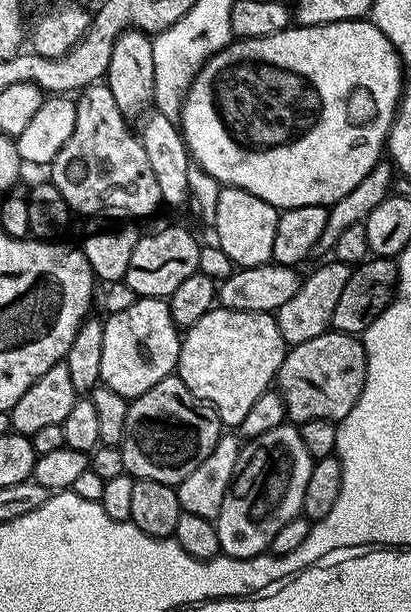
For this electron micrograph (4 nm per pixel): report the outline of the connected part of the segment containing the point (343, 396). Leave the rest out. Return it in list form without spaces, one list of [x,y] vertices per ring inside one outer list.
[[[328,331],[309,342],[300,342],[287,351],[284,362],[276,377],[276,390],[282,396],[287,417],[301,426],[304,422],[312,422],[312,418],[339,421],[346,417],[348,410],[356,406],[356,398],[360,398],[360,390],[364,390],[364,378],[368,370],[368,358],[357,335],[348,332]]]

